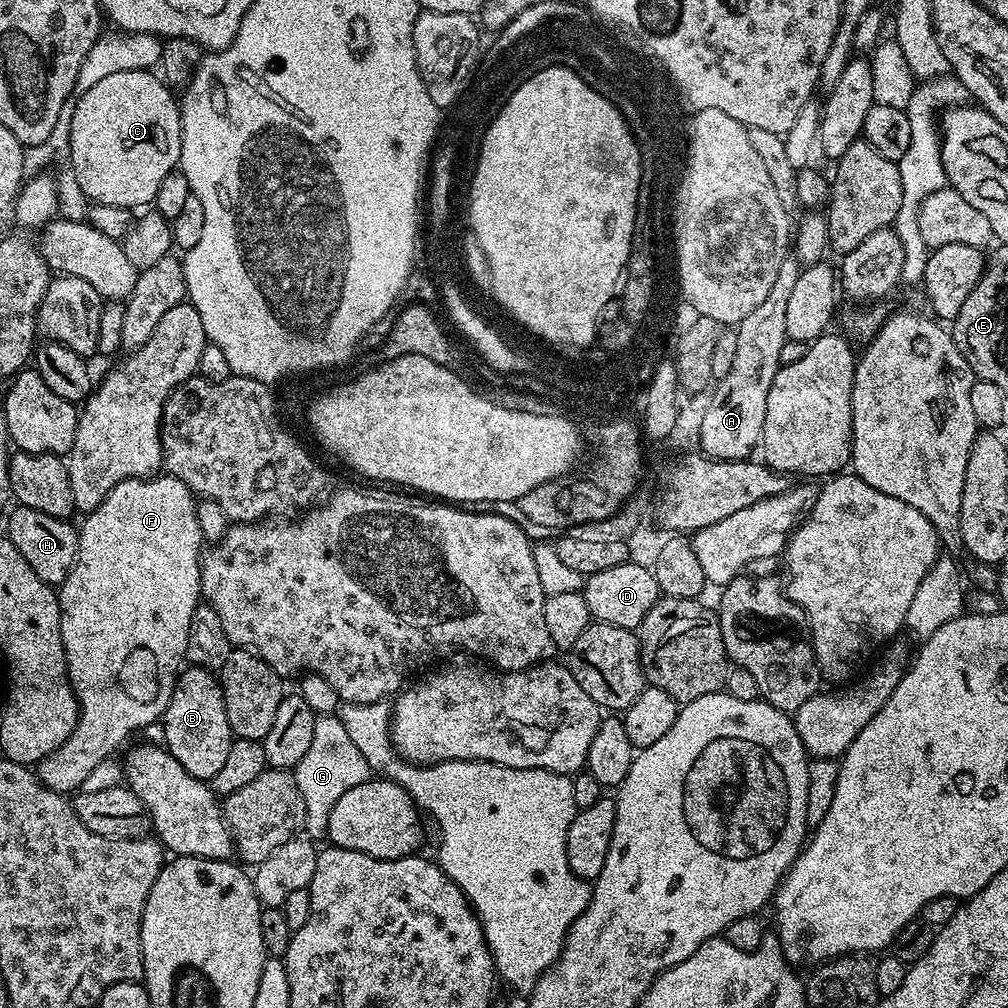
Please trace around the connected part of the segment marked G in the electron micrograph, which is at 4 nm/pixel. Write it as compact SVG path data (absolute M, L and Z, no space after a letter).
M321 713L317 715L314 724L314 737L305 757L299 762L294 775L298 782L298 790L302 793L306 804L306 822L303 826L305 835L313 841L325 839L328 833L330 813L334 805L342 798L346 790L361 785L371 777L372 771L358 746L346 733L345 724L337 715Z

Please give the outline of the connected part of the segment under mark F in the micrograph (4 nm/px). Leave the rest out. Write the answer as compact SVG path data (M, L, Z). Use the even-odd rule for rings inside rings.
M157 474L151 478L143 480L127 480L99 504L93 512L87 513L83 517L84 525L79 525L80 545L76 551L76 561L70 570L70 574L64 579L63 584L59 585L58 595L60 597L60 629L62 630L62 646L66 654L66 666L68 667L68 680L72 684L72 693L76 696L76 702L80 706L80 721L76 724L74 734L58 746L46 758L42 758L39 764L35 765L34 771L40 780L55 792L65 794L75 793L83 789L90 774L97 769L98 764L103 760L111 760L117 755L115 753L120 746L127 740L128 736L135 734L139 728L144 728L147 724L152 724L163 717L166 706L172 697L172 691L176 685L176 677L182 671L185 663L186 638L190 634L190 622L196 609L196 605L201 603L200 595L200 558L202 555L202 537L198 518L196 517L197 501L194 499L193 492L178 478L167 474Z

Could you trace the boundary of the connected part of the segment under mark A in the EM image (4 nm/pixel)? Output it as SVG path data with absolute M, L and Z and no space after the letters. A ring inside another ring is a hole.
M789 258L778 266L778 278L770 294L755 310L750 310L734 330L738 334L738 351L734 366L726 378L715 381L712 397L700 416L700 448L705 457L713 460L746 460L757 451L764 435L766 422L766 397L770 395L770 382L780 369L782 346L788 341L786 334L786 302L798 282L801 265Z

